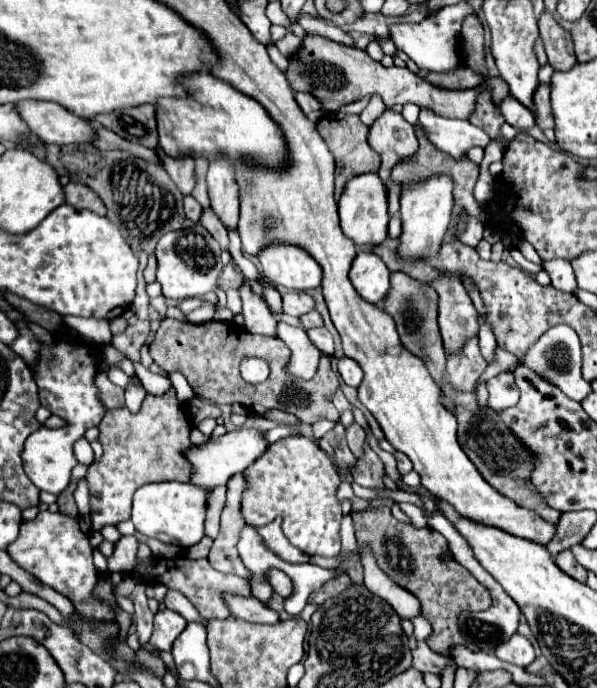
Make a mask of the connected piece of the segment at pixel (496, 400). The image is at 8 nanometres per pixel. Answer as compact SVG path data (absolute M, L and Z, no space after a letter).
M498 374L498 376L490 378L488 392L490 392L488 406L498 412L514 406L520 398L520 392L518 392L518 386L516 386L512 374Z

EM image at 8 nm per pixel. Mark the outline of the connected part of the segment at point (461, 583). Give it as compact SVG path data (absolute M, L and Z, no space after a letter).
M386 506L370 508L364 512L352 512L358 548L370 546L376 554L378 566L402 588L414 594L420 600L420 612L430 622L432 634L426 644L452 660L452 648L456 644L468 646L470 650L480 650L476 646L466 644L466 640L458 632L456 618L464 610L488 610L490 608L490 592L480 586L480 582L458 562L442 562L440 556L448 550L448 542L442 534L430 528L414 528L410 524L394 522L394 516Z

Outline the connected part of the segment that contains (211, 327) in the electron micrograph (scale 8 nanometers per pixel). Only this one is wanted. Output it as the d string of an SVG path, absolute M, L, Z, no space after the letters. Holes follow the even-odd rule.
M164 318L154 340L148 344L150 356L164 372L180 372L188 378L192 386L198 388L198 394L212 404L242 404L254 414L264 416L268 410L282 410L294 414L300 422L314 424L322 418L338 418L338 412L332 404L332 396L338 388L338 378L330 370L330 362L324 356L324 380L300 380L290 376L284 366L290 360L290 350L280 338L256 336L232 322L204 322L188 324L172 318ZM246 356L264 358L270 364L270 376L266 382L248 384L242 380L238 362Z

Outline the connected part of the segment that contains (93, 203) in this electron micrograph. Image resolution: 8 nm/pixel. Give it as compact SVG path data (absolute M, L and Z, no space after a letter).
M70 182L66 188L66 204L74 206L76 210L92 210L100 216L106 216L106 206L104 202L94 194L94 190L90 190L90 186L82 184L82 182Z

